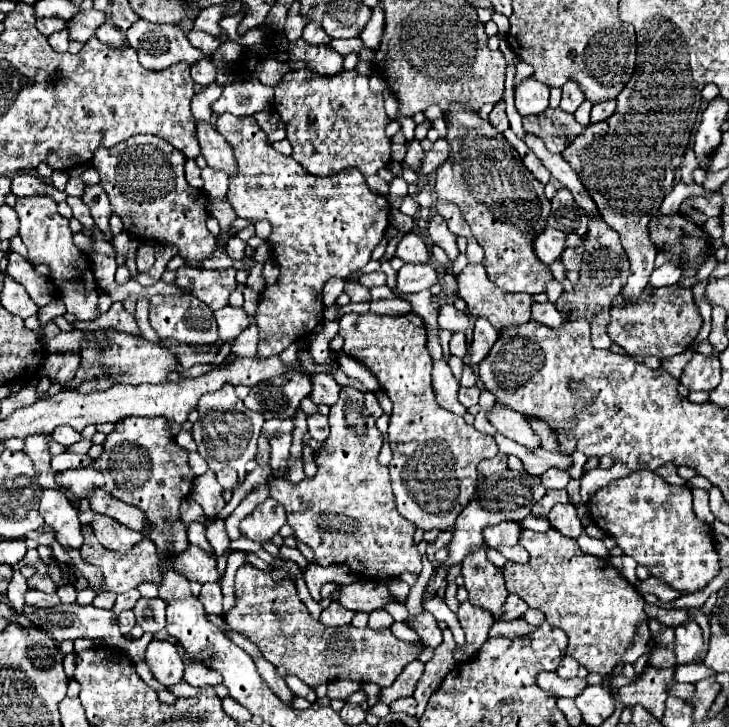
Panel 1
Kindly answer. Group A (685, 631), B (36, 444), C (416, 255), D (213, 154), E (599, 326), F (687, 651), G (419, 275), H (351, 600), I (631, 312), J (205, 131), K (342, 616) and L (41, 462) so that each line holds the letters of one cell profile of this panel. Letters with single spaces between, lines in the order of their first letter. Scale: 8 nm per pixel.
A F
B L
C
D J
E
G
H
I
K

